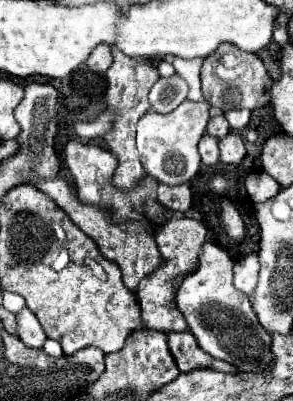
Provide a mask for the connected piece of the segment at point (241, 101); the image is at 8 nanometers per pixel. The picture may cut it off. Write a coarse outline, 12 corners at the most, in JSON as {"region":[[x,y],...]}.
{"region":[[220,44],[202,66],[206,102],[260,108],[272,78],[262,60]]}

